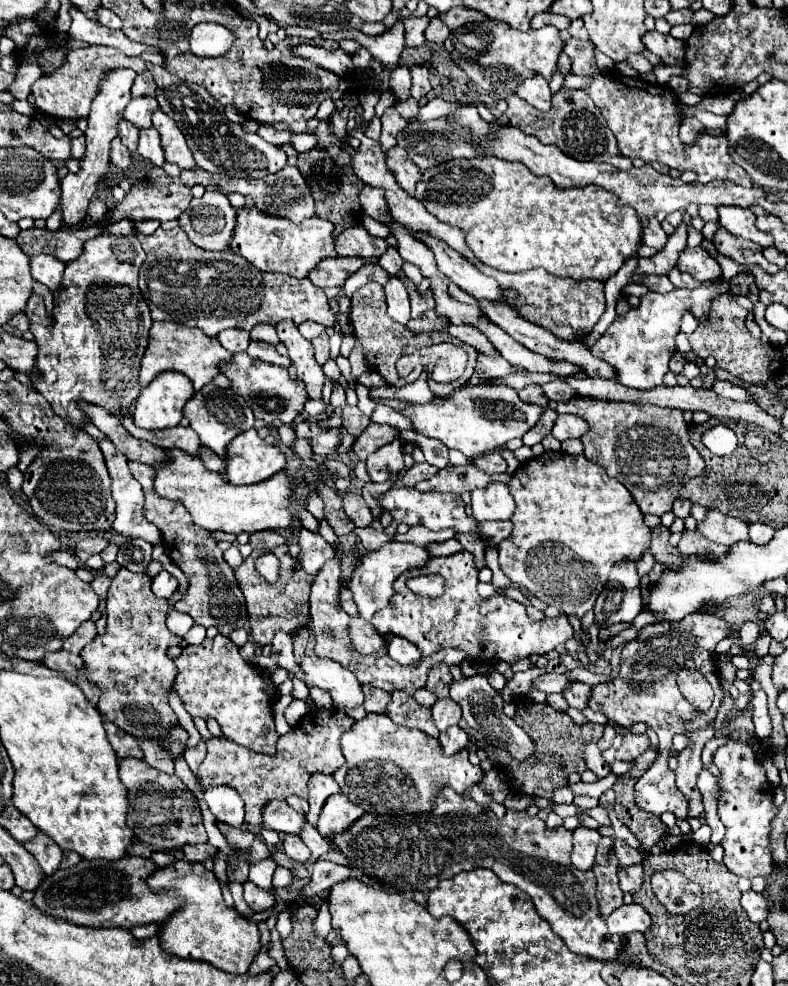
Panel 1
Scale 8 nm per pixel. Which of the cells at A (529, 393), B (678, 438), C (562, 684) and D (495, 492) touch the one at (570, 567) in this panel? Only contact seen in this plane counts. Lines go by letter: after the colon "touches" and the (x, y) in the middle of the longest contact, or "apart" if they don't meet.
A: apart
B: touches (617, 480)
C: apart
D: touches (513, 500)

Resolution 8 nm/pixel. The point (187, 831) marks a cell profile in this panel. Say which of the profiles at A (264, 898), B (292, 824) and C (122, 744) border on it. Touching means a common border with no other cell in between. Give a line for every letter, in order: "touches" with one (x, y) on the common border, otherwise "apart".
A: apart
B: apart
C: touches (132, 757)

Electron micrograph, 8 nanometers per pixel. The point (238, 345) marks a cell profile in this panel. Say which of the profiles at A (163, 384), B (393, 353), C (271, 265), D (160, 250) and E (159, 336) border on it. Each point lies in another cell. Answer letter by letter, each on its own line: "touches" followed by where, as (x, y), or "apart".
A: apart
B: apart
C: apart
D: touches (232, 327)
E: touches (223, 347)

